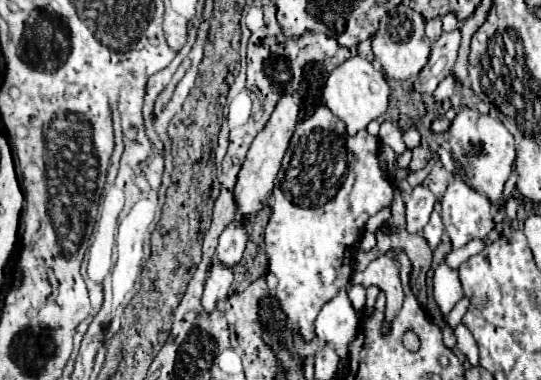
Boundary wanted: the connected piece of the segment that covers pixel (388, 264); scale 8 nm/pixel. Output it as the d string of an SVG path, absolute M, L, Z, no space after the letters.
M394 251L380 255L378 259L374 259L364 271L356 271L352 273L352 283L356 285L376 285L378 289L382 289L386 293L386 309L384 315L388 319L396 317L398 309L402 307L404 301L404 293L402 293L402 285L400 285L400 275L398 275L398 261L394 259Z

